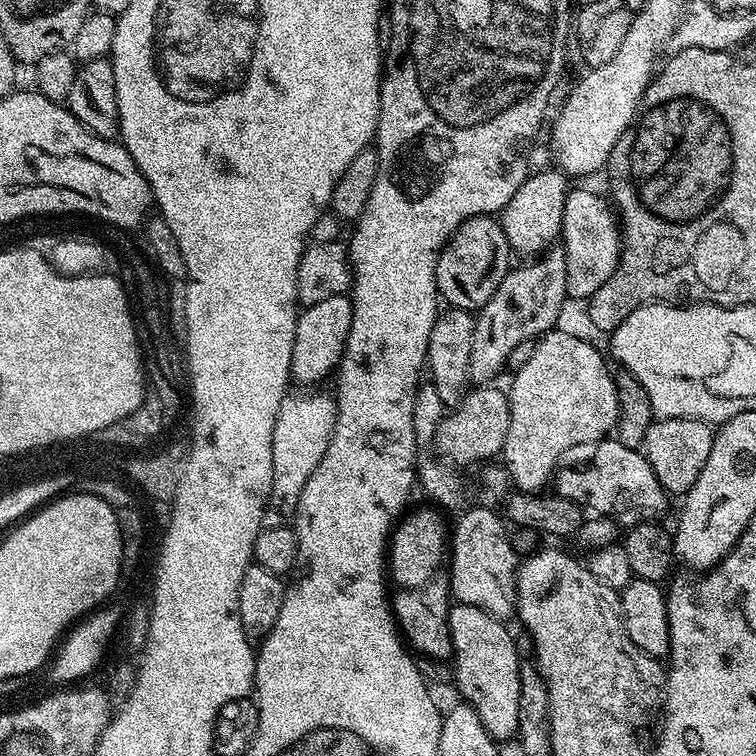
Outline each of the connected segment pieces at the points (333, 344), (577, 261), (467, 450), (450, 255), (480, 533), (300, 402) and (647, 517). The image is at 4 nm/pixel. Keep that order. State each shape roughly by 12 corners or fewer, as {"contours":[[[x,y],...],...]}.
{"contours":[[[347,295],[296,317],[293,381],[337,371],[354,318]],[[573,187],[562,214],[566,290],[587,301],[614,274],[609,201]],[[473,387],[436,425],[434,448],[456,466],[503,453],[507,395]],[[495,215],[475,216],[436,263],[445,305],[475,313],[502,286],[510,249]],[[472,508],[450,532],[450,592],[502,621],[518,553],[505,517]],[[293,391],[274,422],[272,496],[295,513],[336,401]],[[615,438],[556,465],[554,492],[620,526],[670,501],[643,451]]]}

